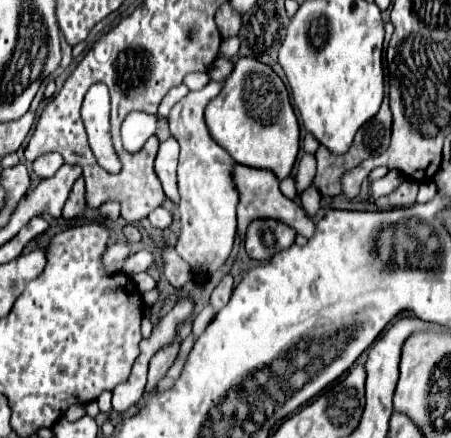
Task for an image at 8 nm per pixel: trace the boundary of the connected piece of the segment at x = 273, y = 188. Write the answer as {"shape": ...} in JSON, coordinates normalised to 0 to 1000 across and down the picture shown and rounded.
{"shape":[[[519,374],[514,406],[519,406],[532,459],[532,477],[525,477],[525,530],[532,548],[545,543],[550,511],[572,502],[572,498],[608,498],[616,507],[630,507],[643,521],[652,521],[661,534],[678,539],[678,543],[687,543],[696,534],[696,507],[683,498],[683,489],[674,484],[670,470],[661,470],[652,457],[634,452],[621,438],[621,411],[616,411],[616,402],[608,393],[581,388],[581,384],[554,384],[554,379],[537,379],[537,374]]]}

